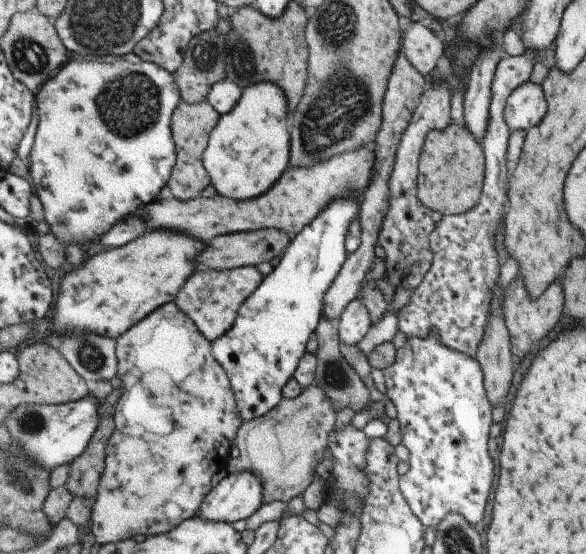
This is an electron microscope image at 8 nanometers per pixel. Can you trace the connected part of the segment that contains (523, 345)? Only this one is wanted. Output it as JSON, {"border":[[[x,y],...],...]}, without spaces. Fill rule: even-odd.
{"border":[[[515,277],[509,282],[509,286],[504,290],[504,305],[502,314],[504,323],[507,327],[510,338],[510,351],[521,359],[535,342],[539,342],[543,336],[547,336],[559,318],[563,308],[563,294],[561,294],[561,285],[559,281],[551,282],[549,286],[539,295],[539,298],[531,300],[525,292],[523,280]]]}

